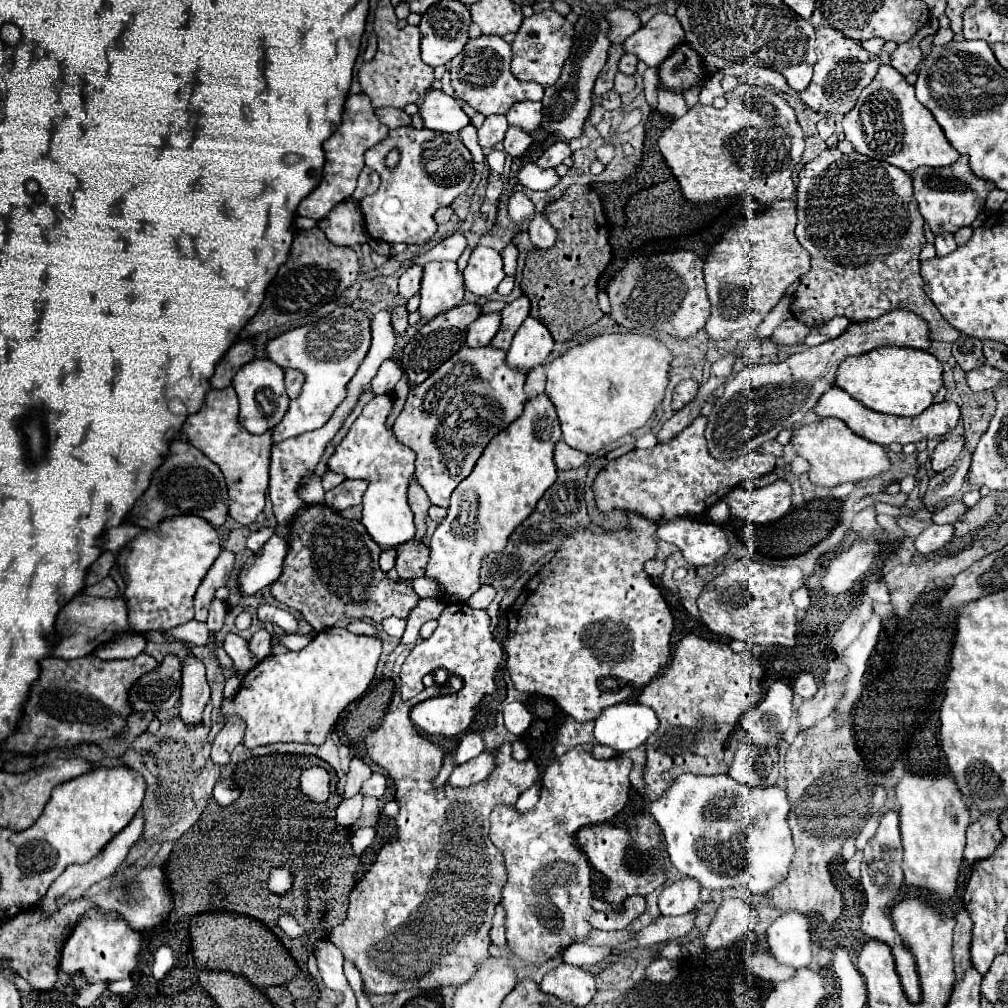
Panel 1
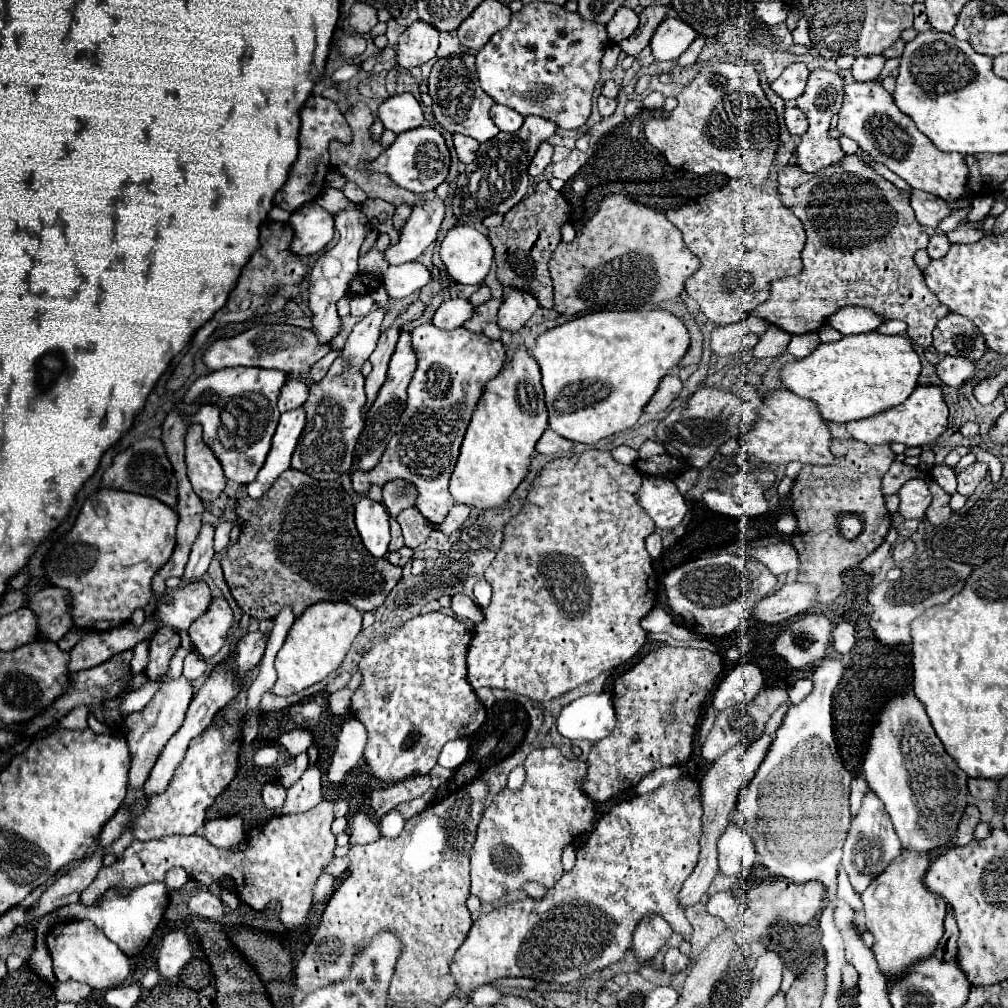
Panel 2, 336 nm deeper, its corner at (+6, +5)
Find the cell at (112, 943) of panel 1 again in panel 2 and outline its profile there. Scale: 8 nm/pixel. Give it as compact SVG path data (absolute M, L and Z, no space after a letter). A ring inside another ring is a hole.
M73 920L73 922L63 922L55 926L47 934L47 948L53 958L53 972L59 982L87 982L93 988L107 990L113 986L121 986L131 970L129 956L121 952L121 948L111 942L95 924L89 920Z

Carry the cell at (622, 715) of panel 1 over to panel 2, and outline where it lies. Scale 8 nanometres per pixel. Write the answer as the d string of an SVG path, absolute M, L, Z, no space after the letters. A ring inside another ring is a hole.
M587 694L567 704L559 718L557 730L571 740L599 742L613 732L617 716L609 694Z

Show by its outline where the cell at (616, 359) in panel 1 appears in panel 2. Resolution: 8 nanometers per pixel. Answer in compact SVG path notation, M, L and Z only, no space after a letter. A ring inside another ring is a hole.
M645 310L645 312L595 312L595 314L587 314L587 316L581 316L581 318L575 318L571 322L565 322L561 326L555 326L547 332L543 332L537 342L535 342L535 348L531 350L533 358L537 360L539 368L541 368L541 374L543 374L543 388L545 388L545 402L547 402L547 410L549 410L549 428L553 432L557 432L559 436L571 440L571 442L583 442L583 444L595 444L615 432L623 432L627 428L631 428L639 416L643 414L643 408L645 404L651 400L651 396L655 394L657 390L657 384L659 380L667 374L669 368L677 366L679 360L685 356L689 348L689 334L687 334L687 328L683 326L683 322L665 312L665 310Z

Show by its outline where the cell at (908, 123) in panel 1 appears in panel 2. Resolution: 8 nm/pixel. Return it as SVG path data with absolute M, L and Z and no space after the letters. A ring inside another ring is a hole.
M879 80L853 82L845 86L845 100L839 110L837 130L843 136L855 140L863 152L867 152L875 162L885 164L911 188L941 196L951 204L951 208L963 208L969 204L969 200L963 198L967 180L967 166L963 156L937 150L931 140L919 132L915 122L897 108L893 96Z

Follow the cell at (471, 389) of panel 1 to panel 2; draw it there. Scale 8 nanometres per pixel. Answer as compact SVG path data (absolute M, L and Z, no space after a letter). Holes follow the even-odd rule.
M421 324L411 332L411 338L417 346L419 362L407 390L407 406L399 420L399 428L375 468L367 472L353 472L351 482L353 490L361 496L367 494L373 484L383 486L397 478L415 484L419 490L415 508L419 508L429 522L441 524L455 504L447 486L459 456L459 446L475 406L481 400L479 396L483 396L487 382L501 372L507 350L501 340L491 340L465 328L439 330L433 324Z

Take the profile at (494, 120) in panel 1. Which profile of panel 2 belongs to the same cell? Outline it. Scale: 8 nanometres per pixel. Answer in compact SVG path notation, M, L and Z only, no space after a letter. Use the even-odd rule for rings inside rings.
M453 134L453 144L455 144L457 156L459 156L461 162L469 164L469 162L475 160L479 142L475 142L471 136L465 136L465 134Z

